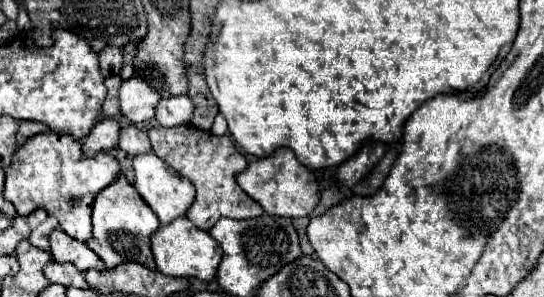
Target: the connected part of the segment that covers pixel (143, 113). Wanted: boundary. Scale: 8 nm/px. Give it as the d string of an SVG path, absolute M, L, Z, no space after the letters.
M130 78L124 80L118 92L120 112L134 124L150 122L154 118L154 108L160 100L160 94L152 90L144 80Z

